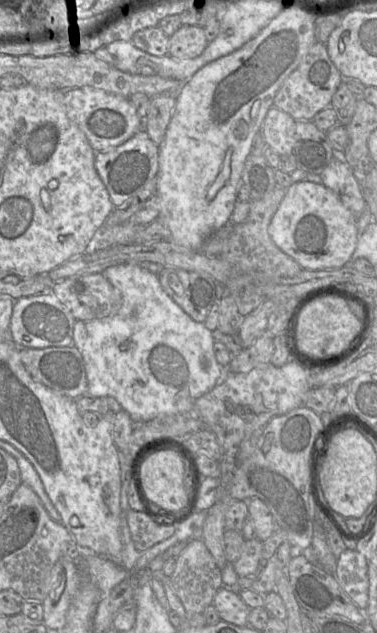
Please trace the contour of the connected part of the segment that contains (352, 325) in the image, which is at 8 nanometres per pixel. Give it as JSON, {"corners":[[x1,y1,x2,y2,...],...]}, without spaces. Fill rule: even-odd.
{"corners":[[328,295,315,298,300,309,292,332,292,340,298,352,319,359,347,348,360,327,361,321,348,303,341,297]]}

